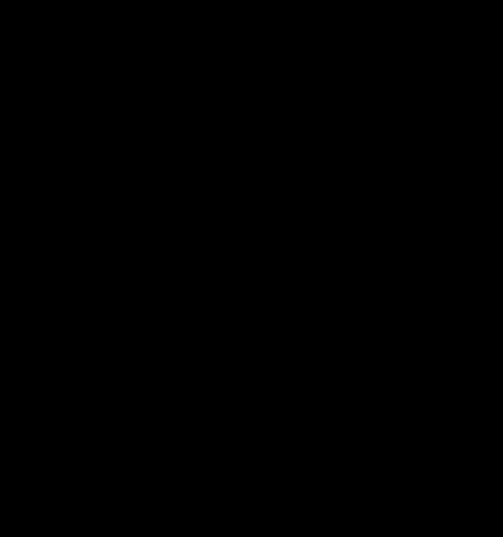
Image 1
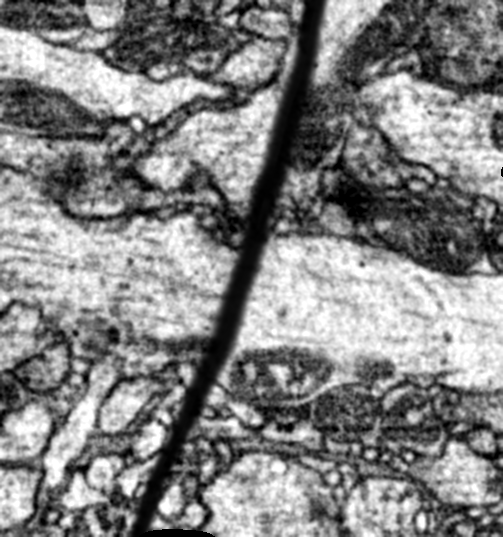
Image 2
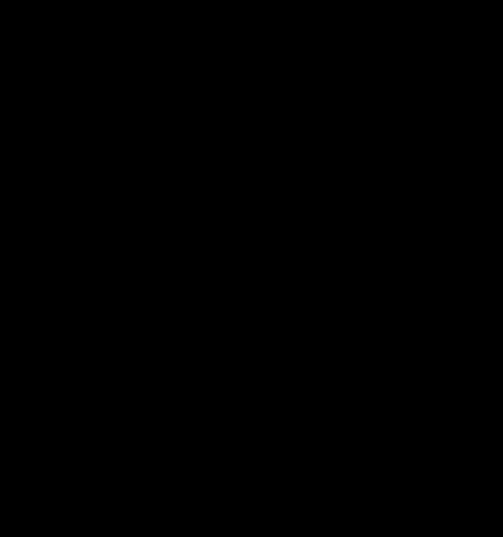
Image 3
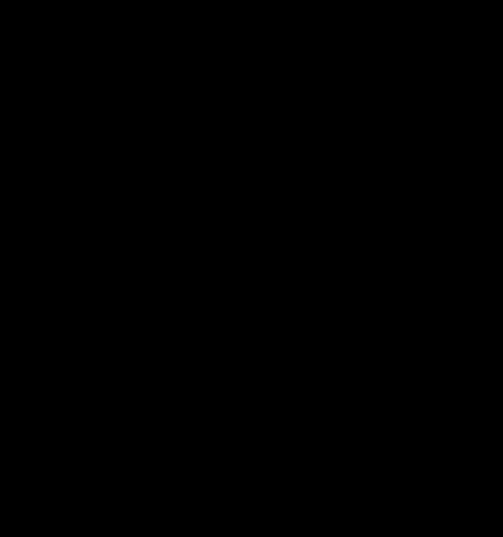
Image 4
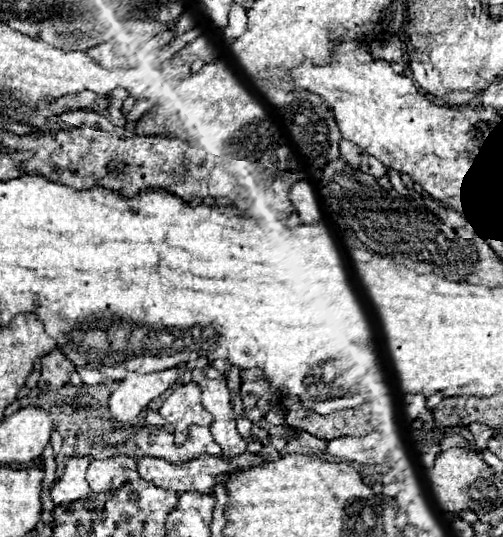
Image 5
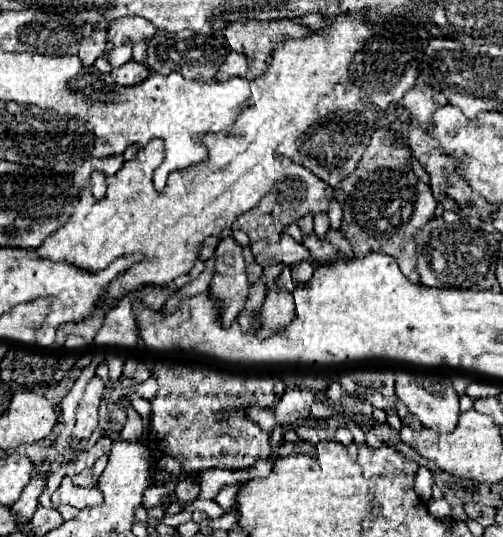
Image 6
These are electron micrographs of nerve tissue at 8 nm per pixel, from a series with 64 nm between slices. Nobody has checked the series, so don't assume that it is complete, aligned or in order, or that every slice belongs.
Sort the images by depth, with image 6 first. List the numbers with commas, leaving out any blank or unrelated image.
6, 2, 5

